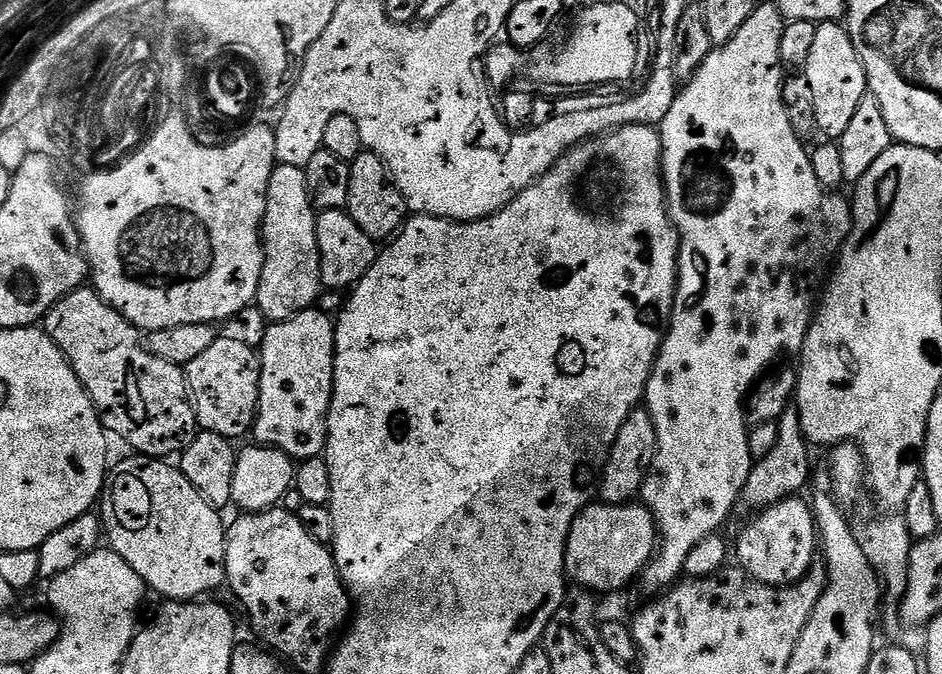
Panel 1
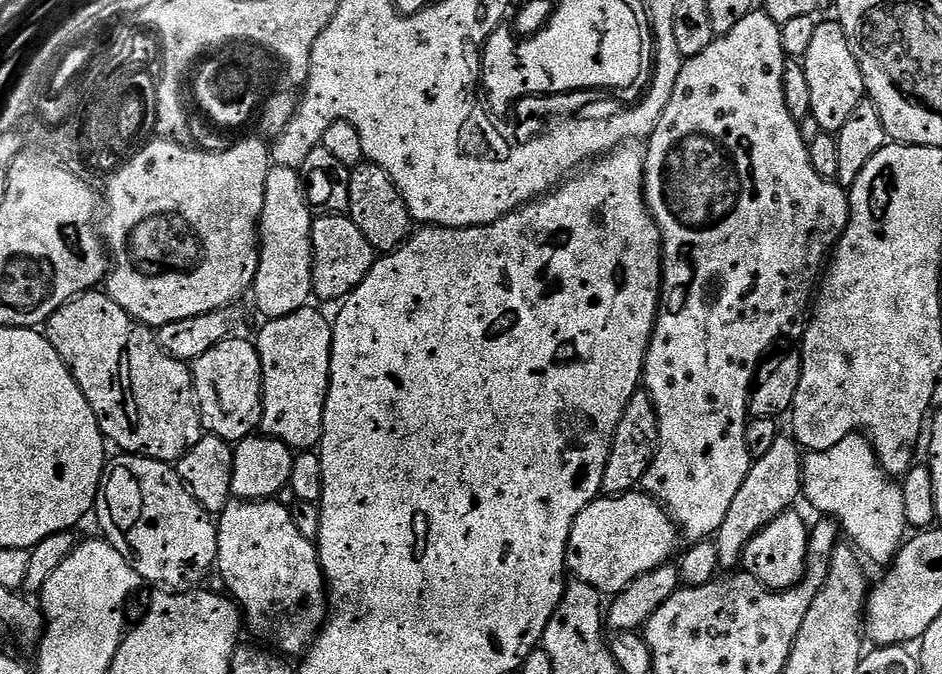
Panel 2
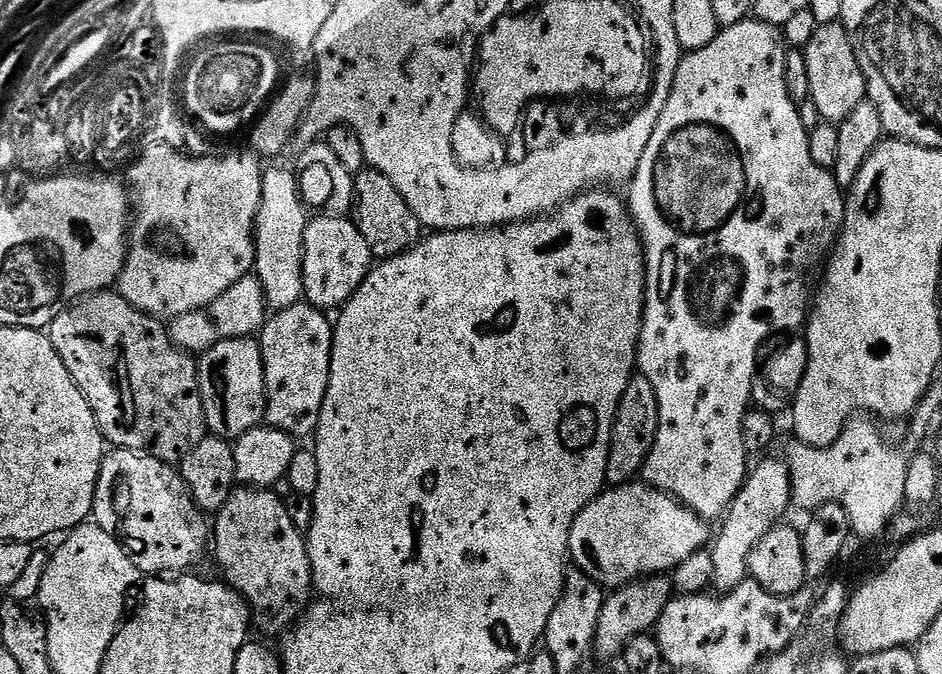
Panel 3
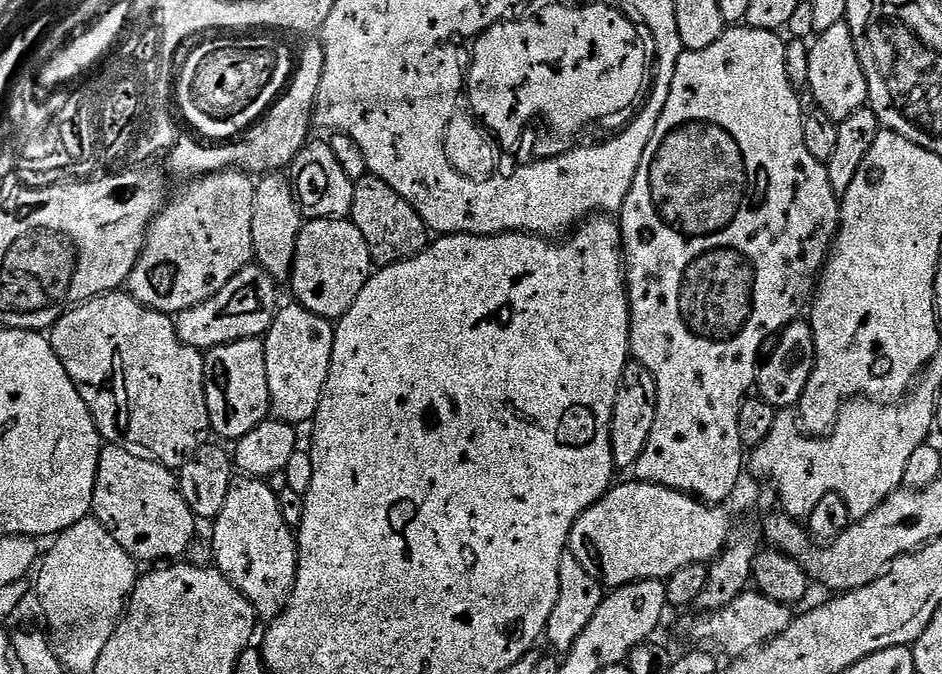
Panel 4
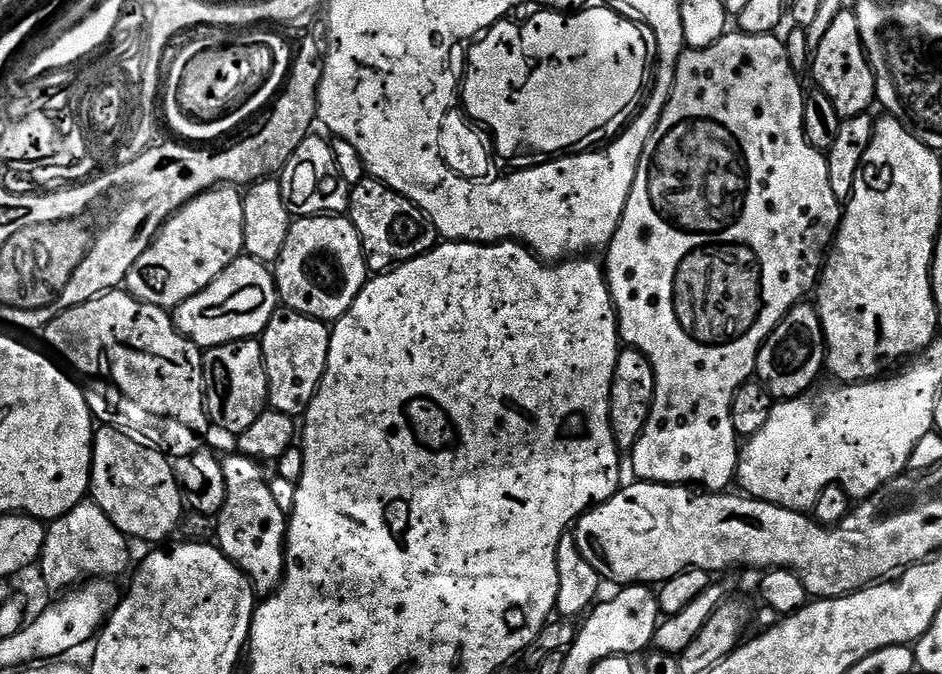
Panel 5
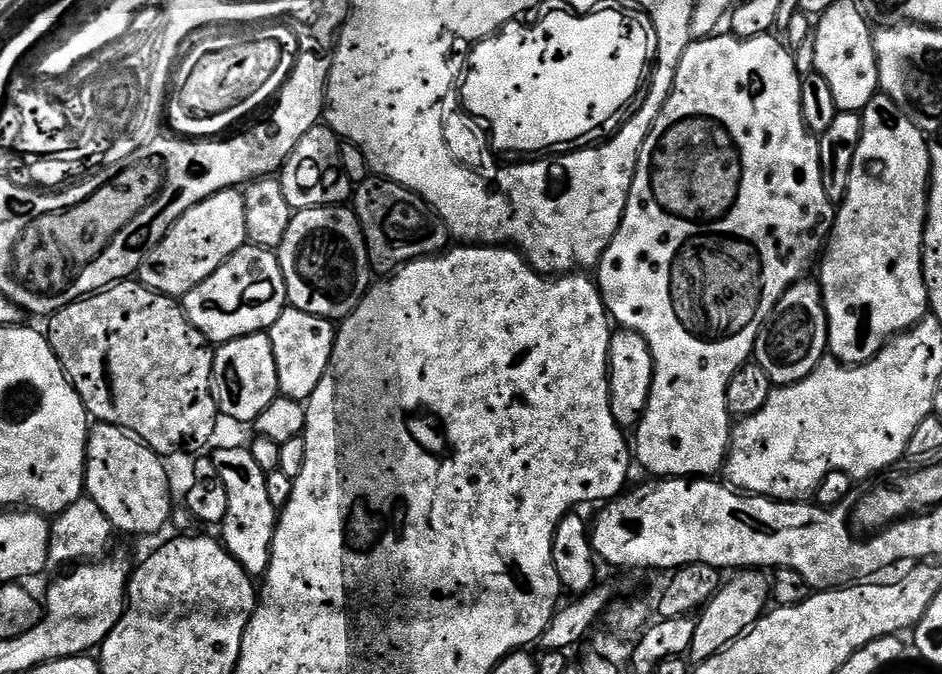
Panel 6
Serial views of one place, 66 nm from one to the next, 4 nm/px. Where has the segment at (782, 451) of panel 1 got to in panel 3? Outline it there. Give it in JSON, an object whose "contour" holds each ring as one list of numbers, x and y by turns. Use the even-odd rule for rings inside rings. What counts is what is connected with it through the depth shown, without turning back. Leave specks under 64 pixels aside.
{"contour":[[764,458,760,464,751,469,744,478,744,484,738,490,734,502,729,506,719,521,720,533,715,533,710,544,710,551,714,558,714,578,711,591,716,594,733,592,742,586,744,580,749,579,748,559,754,554,754,546,770,534,772,528,781,523,780,520,787,514,788,508,793,507,792,477,788,475,787,467,776,460]]}

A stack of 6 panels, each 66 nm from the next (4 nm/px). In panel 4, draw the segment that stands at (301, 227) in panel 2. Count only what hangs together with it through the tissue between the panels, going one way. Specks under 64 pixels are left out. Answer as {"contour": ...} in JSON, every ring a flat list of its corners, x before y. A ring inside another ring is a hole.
{"contour":[[264,174,255,181,252,254,255,263,265,268,277,282,287,281,294,266,294,250,302,227,302,213,292,191,292,181,284,174]]}

